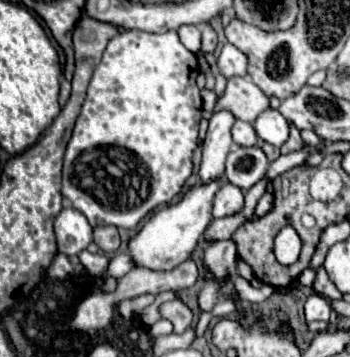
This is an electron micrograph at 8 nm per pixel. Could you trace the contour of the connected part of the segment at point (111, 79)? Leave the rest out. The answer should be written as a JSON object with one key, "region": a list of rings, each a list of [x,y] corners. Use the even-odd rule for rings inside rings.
{"region":[[[122,30],[120,34],[116,34],[108,42],[108,46],[104,50],[104,56],[102,56],[102,62],[98,64],[98,68],[94,70],[94,76],[90,80],[88,96],[82,104],[80,116],[78,116],[74,132],[72,132],[72,138],[68,142],[66,156],[64,156],[64,170],[62,170],[64,198],[68,198],[70,204],[88,218],[90,226],[108,226],[108,224],[112,224],[116,228],[136,228],[136,224],[148,212],[152,212],[156,206],[162,206],[162,204],[170,202],[182,190],[184,182],[192,174],[192,154],[194,154],[196,140],[198,140],[198,122],[202,118],[202,98],[200,98],[200,90],[196,86],[198,72],[200,72],[200,66],[198,66],[196,54],[192,54],[190,50],[184,48],[184,44],[180,42],[180,38],[174,30],[162,32],[162,34],[150,34],[150,32],[142,32],[142,30]]]}

